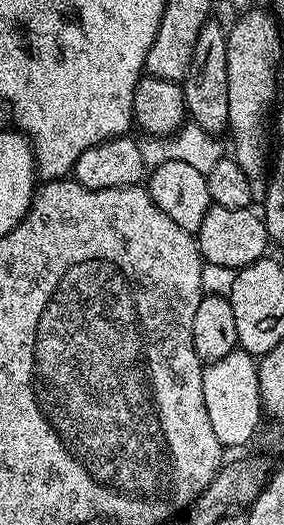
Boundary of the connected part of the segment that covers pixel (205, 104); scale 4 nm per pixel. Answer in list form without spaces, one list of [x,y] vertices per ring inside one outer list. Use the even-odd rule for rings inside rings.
[[[210,17],[209,20],[203,25],[203,29],[199,29],[199,38],[195,41],[195,53],[191,53],[191,65],[187,69],[185,78],[181,83],[181,92],[185,98],[185,109],[188,118],[195,125],[199,125],[199,129],[208,131],[210,135],[217,137],[220,136],[220,131],[224,132],[229,125],[229,114],[227,113],[227,27],[226,24],[216,23],[216,18]]]

